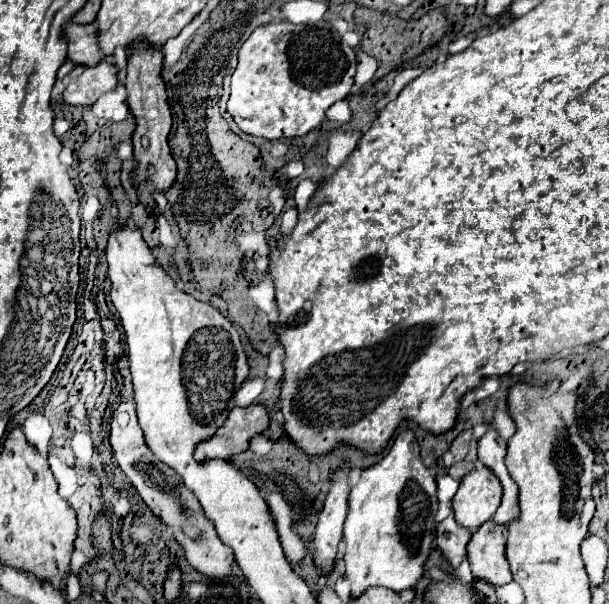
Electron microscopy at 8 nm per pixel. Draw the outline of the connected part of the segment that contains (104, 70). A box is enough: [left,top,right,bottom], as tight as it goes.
[63,60,117,106]

